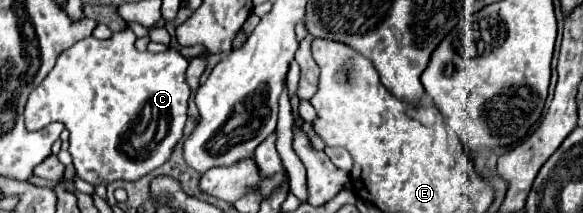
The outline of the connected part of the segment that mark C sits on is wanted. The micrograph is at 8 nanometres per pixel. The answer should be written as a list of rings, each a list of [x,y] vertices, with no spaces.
[[[128,28],[116,32],[108,40],[86,38],[64,50],[46,76],[46,80],[30,94],[26,104],[26,128],[40,130],[46,122],[62,122],[70,130],[70,154],[76,176],[96,184],[110,184],[114,180],[138,180],[152,170],[160,168],[172,156],[174,146],[180,142],[188,118],[188,98],[192,94],[186,82],[188,60],[168,48],[166,52],[138,52],[134,46],[134,32]]]

